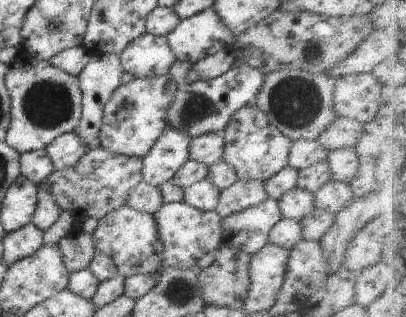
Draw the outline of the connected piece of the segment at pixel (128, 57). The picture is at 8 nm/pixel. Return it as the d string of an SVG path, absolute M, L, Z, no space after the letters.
M146 32L135 39L119 55L122 69L135 78L152 79L169 74L176 58L165 36L153 36Z

